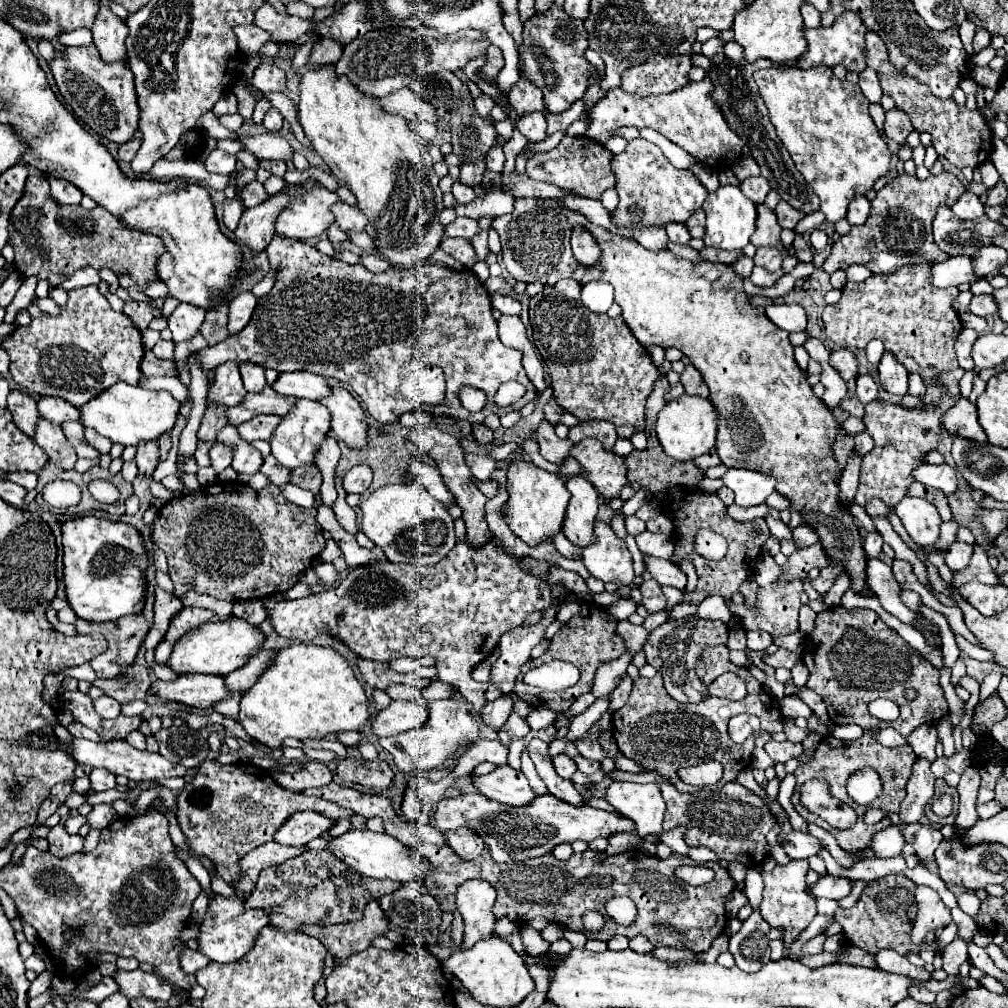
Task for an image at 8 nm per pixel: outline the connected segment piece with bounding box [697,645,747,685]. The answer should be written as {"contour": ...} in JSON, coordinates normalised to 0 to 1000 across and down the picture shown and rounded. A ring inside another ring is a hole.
{"contour":[[[707,640],[705,644],[699,644],[699,656],[691,656],[691,672],[701,680],[707,678],[715,668],[719,666],[727,666],[731,670],[735,670],[739,674],[739,664],[731,662],[729,658],[725,658],[723,654],[723,644],[719,640]]]}

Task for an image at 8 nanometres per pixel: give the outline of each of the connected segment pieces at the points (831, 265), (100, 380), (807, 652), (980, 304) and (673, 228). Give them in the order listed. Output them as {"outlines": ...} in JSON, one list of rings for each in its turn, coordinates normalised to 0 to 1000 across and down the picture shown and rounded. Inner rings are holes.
{"outlines":[[[[898,170],[892,172],[886,180],[870,189],[870,195],[864,199],[864,211],[860,219],[856,223],[844,225],[844,229],[826,243],[822,257],[816,261],[816,269],[824,273],[832,267],[840,267],[842,263],[852,261],[858,263],[864,271],[886,271],[896,263],[939,259],[941,253],[936,251],[924,235],[924,219],[932,201],[943,205],[949,195],[955,193],[955,189],[955,182],[939,170],[930,176],[920,176],[918,180],[910,178],[908,174],[900,174]],[[864,239],[868,245],[862,245]]],[[[94,283],[68,289],[68,299],[61,305],[59,313],[41,311],[39,314],[33,314],[27,324],[17,324],[13,330],[9,330],[3,336],[1,346],[5,346],[11,356],[9,368],[19,384],[35,392],[51,390],[55,394],[63,394],[64,398],[70,398],[74,404],[84,402],[86,398],[90,398],[90,394],[96,394],[100,388],[118,378],[136,382],[140,374],[138,370],[138,358],[142,356],[140,330],[124,311],[110,307],[108,299],[98,291]]],[[[838,602],[818,604],[816,608],[811,610],[809,624],[799,630],[797,642],[799,644],[795,648],[795,654],[803,664],[803,674],[801,674],[799,682],[803,682],[811,689],[814,689],[816,697],[820,699],[822,713],[826,717],[830,717],[830,719],[848,717],[848,719],[852,719],[856,723],[886,721],[890,727],[900,731],[912,719],[928,717],[939,707],[939,695],[938,695],[936,684],[932,680],[932,666],[922,656],[918,656],[900,636],[896,636],[890,626],[880,622],[872,614],[872,610],[868,606],[864,606],[864,604],[838,604]],[[902,682],[910,684],[910,688],[912,688],[912,691],[908,695],[904,695],[904,697],[900,697],[896,693],[896,686],[902,684]],[[870,691],[884,693],[886,697],[890,697],[894,707],[892,707],[892,711],[888,715],[872,715],[866,709],[862,709],[860,697],[864,693],[870,693]]],[[[967,293],[961,301],[961,311],[969,314],[987,313],[987,299],[983,299],[983,293]]],[[[666,219],[666,221],[662,221],[660,229],[662,229],[662,235],[664,235],[668,241],[678,241],[678,243],[682,243],[682,239],[686,237],[686,233],[682,231],[682,225],[680,225],[678,221]]]]}

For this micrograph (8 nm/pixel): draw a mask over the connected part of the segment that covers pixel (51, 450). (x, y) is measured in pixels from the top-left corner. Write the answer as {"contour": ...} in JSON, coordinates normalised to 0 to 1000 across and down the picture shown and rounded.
{"contour":[[[39,412],[33,438],[49,451],[49,457],[53,457],[55,461],[59,461],[63,465],[72,465],[76,451],[74,451],[74,445],[70,443],[70,439],[64,436],[59,422],[55,422]]]}

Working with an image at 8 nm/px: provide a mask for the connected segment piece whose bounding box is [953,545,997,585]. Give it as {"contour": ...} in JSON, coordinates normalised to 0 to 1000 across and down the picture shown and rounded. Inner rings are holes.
{"contour":[[[967,541],[965,550],[961,557],[961,563],[957,563],[955,566],[947,568],[947,576],[945,580],[955,580],[963,574],[979,578],[979,580],[987,580],[989,572],[983,570],[983,562],[980,558],[981,541]]]}

